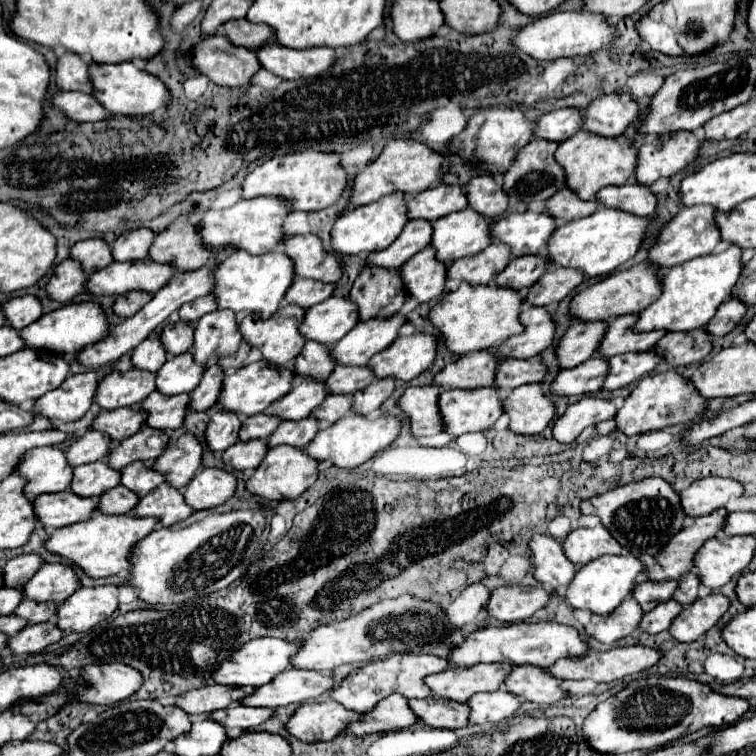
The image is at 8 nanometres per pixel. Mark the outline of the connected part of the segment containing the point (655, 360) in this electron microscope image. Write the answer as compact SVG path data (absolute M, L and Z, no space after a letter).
M654 349L646 353L614 355L610 357L610 373L604 381L604 389L614 391L620 387L628 387L634 381L648 375L650 371L654 371L662 361L662 355L658 355Z

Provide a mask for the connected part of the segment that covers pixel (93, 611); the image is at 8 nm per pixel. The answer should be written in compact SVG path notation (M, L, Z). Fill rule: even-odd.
M80 587L58 607L58 627L62 631L90 631L118 609L118 587Z

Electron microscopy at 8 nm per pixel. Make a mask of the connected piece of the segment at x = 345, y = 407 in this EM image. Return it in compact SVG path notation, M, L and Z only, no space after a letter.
M330 395L320 407L312 411L312 415L320 419L322 425L332 425L352 409L352 403L352 395Z

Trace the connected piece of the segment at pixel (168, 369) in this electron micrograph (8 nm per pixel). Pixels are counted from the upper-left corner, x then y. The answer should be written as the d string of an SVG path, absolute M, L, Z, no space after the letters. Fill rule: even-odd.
M190 351L170 357L156 377L156 387L164 395L180 395L176 391L192 393L194 387L198 387L206 367L198 367L194 359L190 359Z

